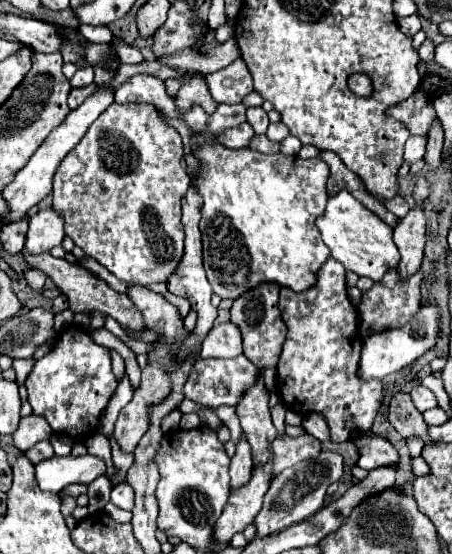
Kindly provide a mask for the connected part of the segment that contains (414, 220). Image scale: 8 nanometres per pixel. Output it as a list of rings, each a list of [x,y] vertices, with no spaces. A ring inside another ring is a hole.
[[[419,207],[409,211],[409,215],[395,227],[395,245],[401,251],[399,275],[407,279],[417,273],[425,247],[425,217]]]

